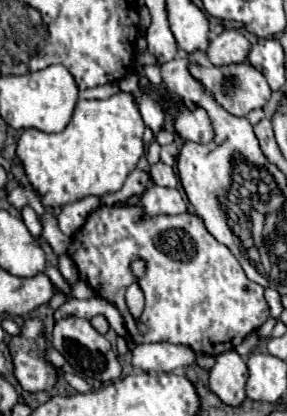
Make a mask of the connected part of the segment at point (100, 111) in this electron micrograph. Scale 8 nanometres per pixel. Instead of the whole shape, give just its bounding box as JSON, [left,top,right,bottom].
[16,93,144,207]

